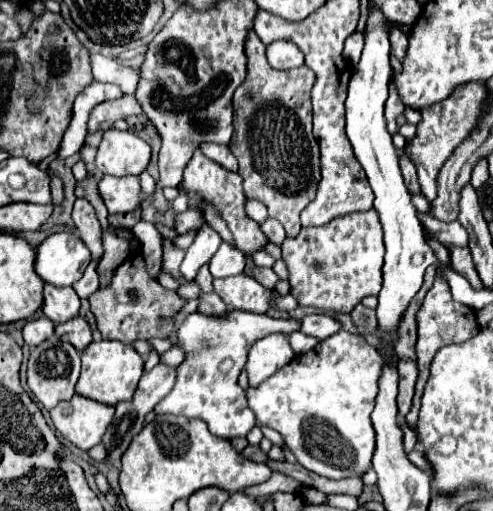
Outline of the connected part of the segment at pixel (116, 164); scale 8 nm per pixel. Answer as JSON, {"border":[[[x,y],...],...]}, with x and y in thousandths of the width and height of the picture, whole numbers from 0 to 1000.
{"border":[[[219,254],[199,286],[195,329],[223,344],[284,344],[304,317],[304,286],[272,258]]]}

